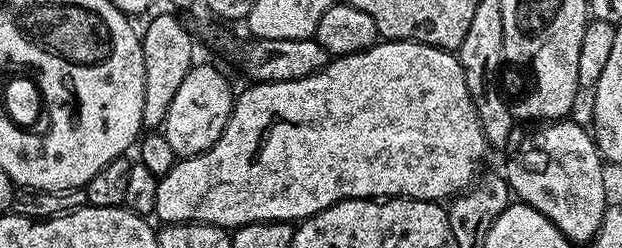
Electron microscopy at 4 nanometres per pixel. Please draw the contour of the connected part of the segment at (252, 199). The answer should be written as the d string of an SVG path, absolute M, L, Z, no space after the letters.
M386 40L375 43L362 52L330 59L326 68L307 78L287 82L253 82L250 85L250 88L245 88L242 92L240 89L236 93L233 113L229 115L227 126L215 142L215 146L211 146L206 152L200 152L197 156L178 159L172 170L158 179L153 210L156 219L161 219L162 225L213 224L217 228L236 230L259 222L308 220L310 216L327 210L341 200L408 198L445 202L462 195L478 179L482 171L481 163L485 160L485 152L487 153L483 126L471 102L471 94L467 94L467 78L463 78L463 66L452 51L430 44L420 44L414 40Z

